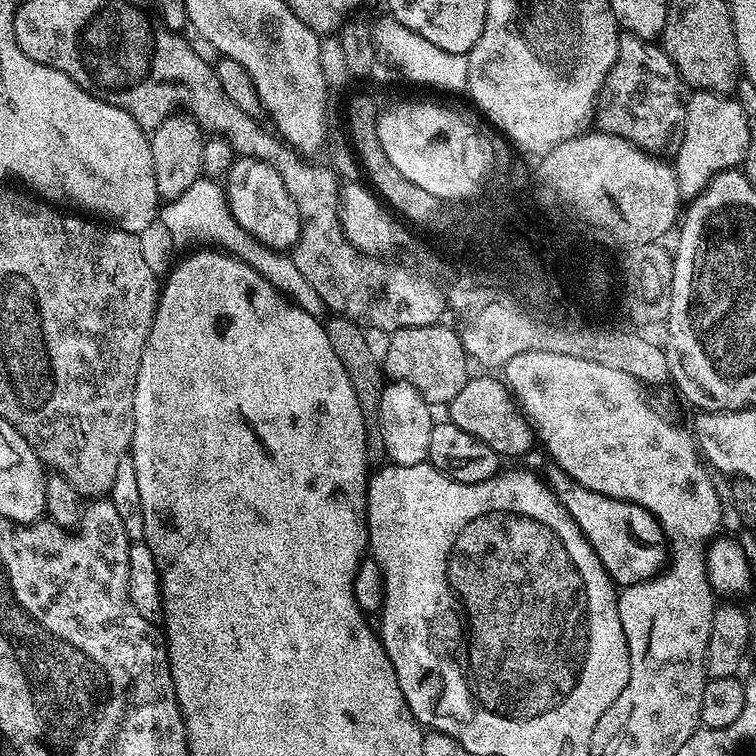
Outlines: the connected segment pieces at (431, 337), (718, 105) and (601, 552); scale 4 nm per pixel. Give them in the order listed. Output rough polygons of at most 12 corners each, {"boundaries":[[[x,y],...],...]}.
{"boundaries":[[[447,323],[400,328],[382,367],[433,406],[470,378],[470,359]],[[696,90],[674,153],[681,197],[743,165],[748,115]],[[555,473],[550,487],[612,583],[666,564],[666,537],[642,506]]]}

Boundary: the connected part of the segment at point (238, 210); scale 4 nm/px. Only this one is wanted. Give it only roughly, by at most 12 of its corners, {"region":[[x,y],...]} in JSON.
{"region":[[237,157],[224,179],[235,220],[276,251],[300,240],[285,180]]}

